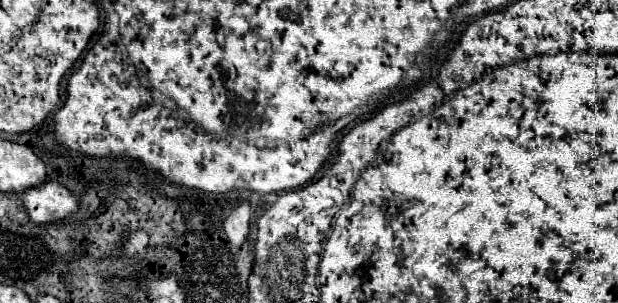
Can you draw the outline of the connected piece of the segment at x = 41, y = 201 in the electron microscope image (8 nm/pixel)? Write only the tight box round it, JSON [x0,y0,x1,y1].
[21,181,79,223]

